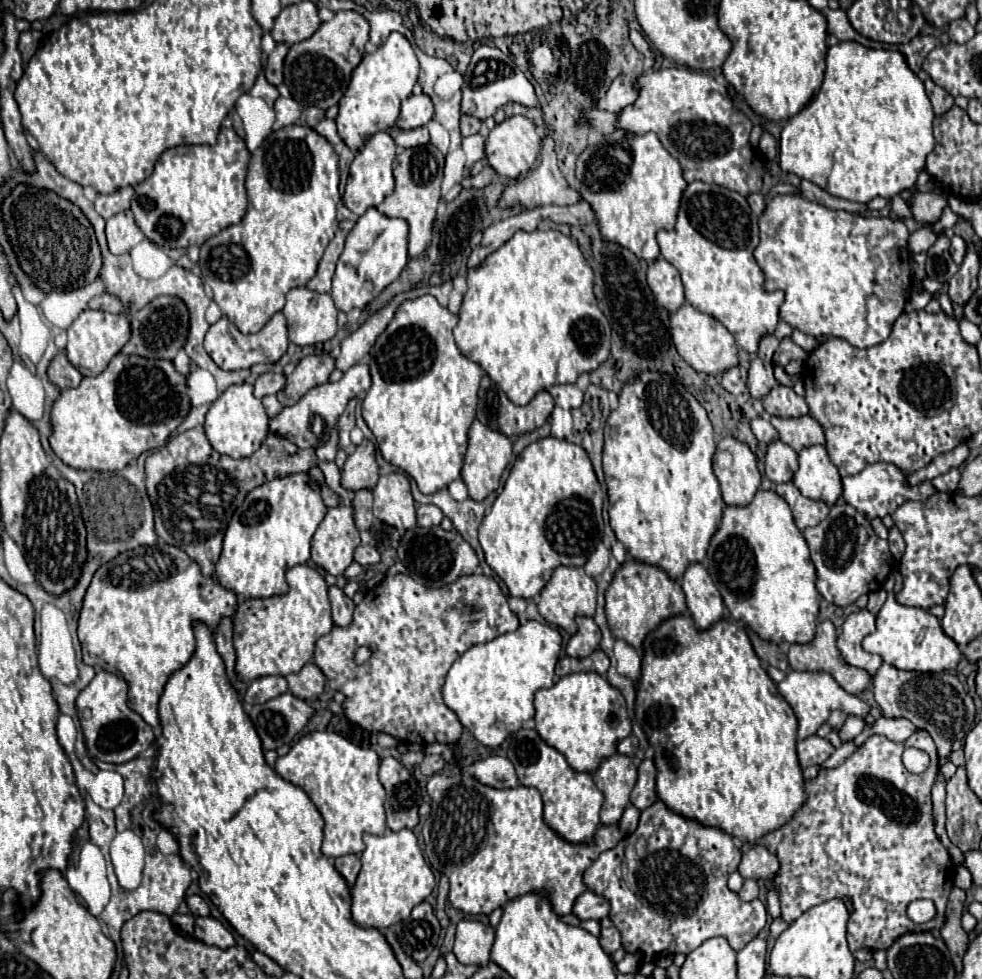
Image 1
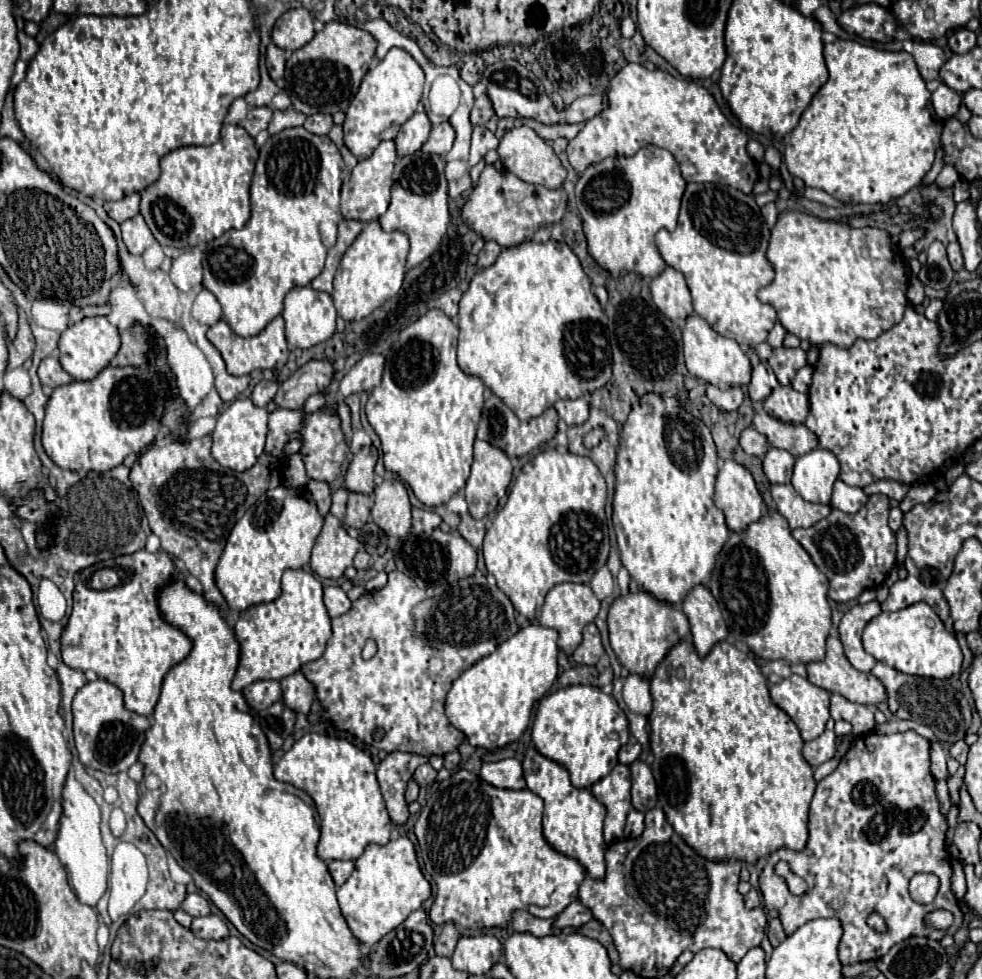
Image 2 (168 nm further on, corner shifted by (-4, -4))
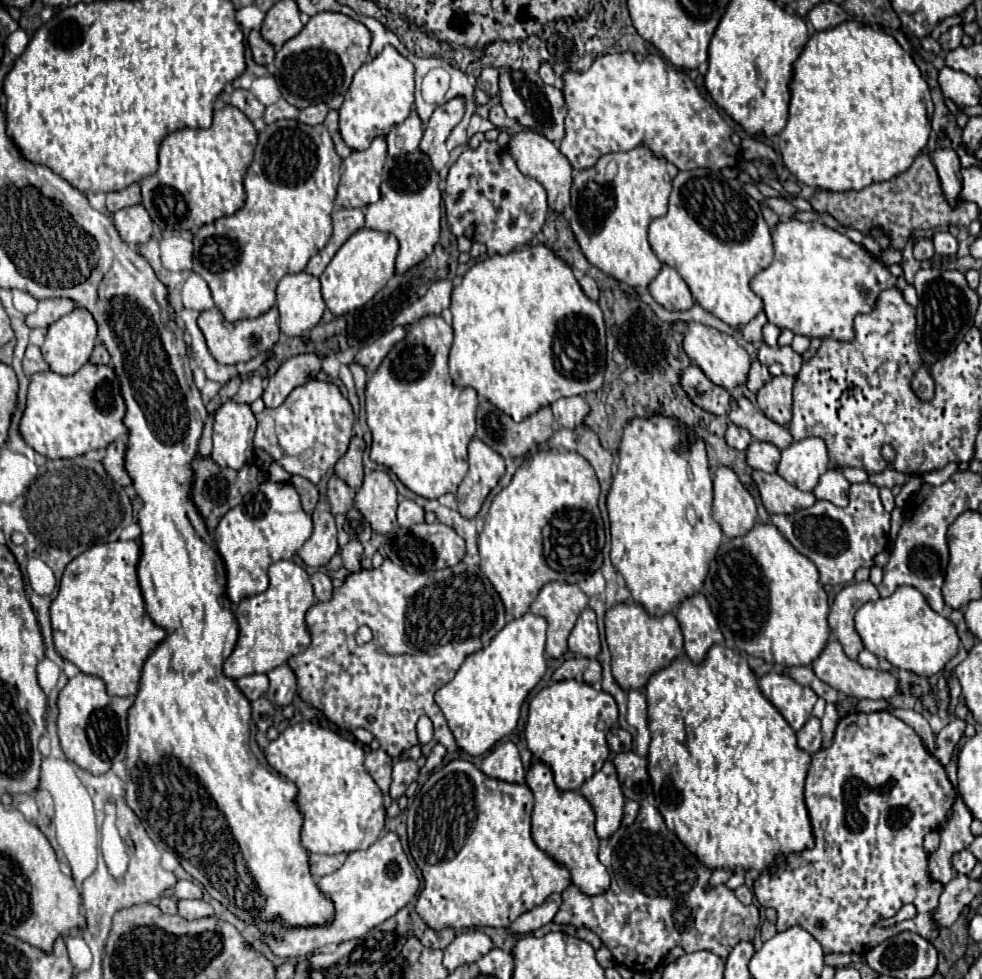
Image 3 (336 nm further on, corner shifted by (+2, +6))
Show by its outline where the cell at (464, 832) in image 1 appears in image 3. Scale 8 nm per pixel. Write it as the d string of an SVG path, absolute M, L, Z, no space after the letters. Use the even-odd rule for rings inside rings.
M451 760L449 764L445 764L441 770L435 770L429 780L421 786L419 794L415 794L413 802L407 806L407 836L409 836L409 848L411 848L411 856L415 858L417 866L423 872L423 892L417 898L415 910L417 914L425 920L427 926L431 926L433 930L441 930L445 926L451 926L455 930L467 930L473 926L495 926L495 928L503 928L509 926L511 922L515 922L521 914L525 914L527 910L533 910L535 906L541 906L545 902L547 896L551 896L553 892L563 892L569 884L571 884L571 874L569 870L559 864L557 860L553 860L547 852L543 852L531 838L531 810L533 810L533 792L529 790L529 786L525 784L509 784L503 780L495 780L485 776L479 768L475 768L471 762L467 760Z

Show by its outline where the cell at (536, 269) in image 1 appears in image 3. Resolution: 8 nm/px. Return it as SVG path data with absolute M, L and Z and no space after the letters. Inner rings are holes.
M535 244L535 246L525 246L521 250L515 250L507 256L501 254L493 254L487 256L485 260L477 262L475 266L471 266L467 270L467 274L463 276L463 282L453 288L451 294L451 314L453 314L453 346L451 346L451 354L449 354L449 372L453 382L463 388L463 386L471 386L477 390L477 394L485 396L491 404L499 406L499 410L503 410L505 414L509 414L515 422L521 422L523 418L535 414L541 406L547 406L555 400L559 400L561 396L585 396L587 392L599 390L603 384L603 372L605 372L605 324L603 324L603 312L599 308L599 304L595 300L591 300L583 288L579 286L571 266L559 258L549 246L545 244Z

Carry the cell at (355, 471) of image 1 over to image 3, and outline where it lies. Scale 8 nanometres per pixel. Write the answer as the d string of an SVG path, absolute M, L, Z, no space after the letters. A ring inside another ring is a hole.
M353 436L349 450L335 464L335 474L353 488L359 488L363 484L363 462L361 462L363 450L365 450L365 440L361 436Z

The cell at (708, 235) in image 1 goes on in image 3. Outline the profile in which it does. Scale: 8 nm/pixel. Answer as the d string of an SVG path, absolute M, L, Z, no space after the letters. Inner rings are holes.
M711 170L679 172L673 178L669 212L649 224L649 244L663 264L679 270L695 302L725 324L745 326L763 310L763 300L753 294L749 282L757 272L765 270L773 262L771 232L761 216L759 202L755 202L735 178L727 178Z

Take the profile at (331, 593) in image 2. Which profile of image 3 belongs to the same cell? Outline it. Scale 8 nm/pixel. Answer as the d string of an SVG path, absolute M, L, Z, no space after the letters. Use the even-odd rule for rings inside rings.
M315 572L311 576L311 584L313 584L313 590L315 590L315 598L319 602L327 602L333 596L333 582L331 582L331 578L327 574Z

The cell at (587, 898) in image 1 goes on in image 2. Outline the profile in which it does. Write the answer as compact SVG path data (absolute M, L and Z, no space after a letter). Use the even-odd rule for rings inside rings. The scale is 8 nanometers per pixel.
M573 902L555 918L553 928L579 928L581 924L589 922L591 918L593 918L591 912L581 902Z

